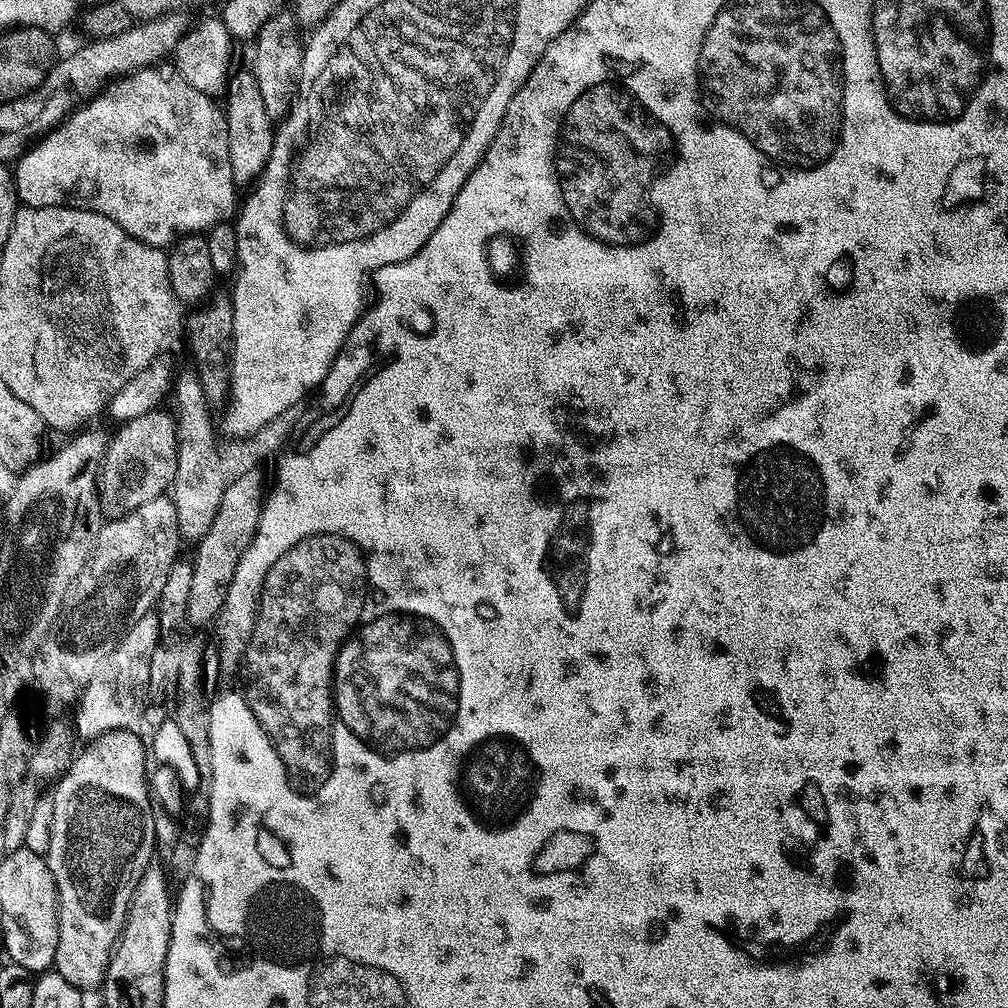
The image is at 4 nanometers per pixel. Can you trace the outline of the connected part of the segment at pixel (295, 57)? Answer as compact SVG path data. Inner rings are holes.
M281 10L273 14L254 38L256 53L252 56L250 67L262 93L266 114L270 114L274 122L288 115L296 100L296 91L300 88L305 45L302 36L300 40L300 31L302 28L295 15L291 11Z

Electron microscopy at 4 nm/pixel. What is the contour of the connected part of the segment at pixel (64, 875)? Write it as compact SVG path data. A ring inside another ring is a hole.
M122 729L85 743L85 748L73 755L71 764L55 781L56 789L50 795L52 821L46 859L58 898L58 950L54 970L81 990L99 989L103 985L112 952L128 917L130 898L134 898L142 874L146 874L154 862L152 855L158 852L149 793L150 752L142 741L141 734Z

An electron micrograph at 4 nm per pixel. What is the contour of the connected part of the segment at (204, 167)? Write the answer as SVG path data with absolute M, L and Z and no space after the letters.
M175 67L139 68L137 72L111 81L91 100L70 113L61 124L39 137L14 164L16 194L21 205L62 208L64 190L50 190L48 180L50 144L60 140L62 134L80 138L80 146L84 146L86 178L80 174L72 186L76 184L76 190L80 192L82 186L88 186L88 209L118 222L126 234L152 248L167 249L182 236L207 233L216 223L231 221L238 211L238 186L232 177L230 142L223 107L213 97L202 94L202 90L194 90L194 86L181 78Z

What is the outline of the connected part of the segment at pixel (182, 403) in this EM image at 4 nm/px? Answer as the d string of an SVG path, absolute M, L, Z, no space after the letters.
M195 367L188 368L175 375L172 397L176 402L176 466L175 482L171 487L171 497L175 502L179 528L183 535L192 534L194 538L208 532L210 523L217 514L218 506L224 497L228 480L224 478L226 467L221 460L220 440L214 432L211 401L206 398L199 373Z

